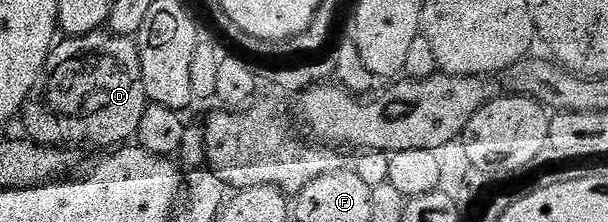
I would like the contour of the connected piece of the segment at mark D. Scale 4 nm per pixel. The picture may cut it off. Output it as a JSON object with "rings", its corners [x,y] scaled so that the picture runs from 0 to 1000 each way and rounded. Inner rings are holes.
{"rings":[[[163,140],[137,167],[109,167],[90,198],[74,302],[69,306],[63,378],[36,477],[33,550],[43,577],[41,613],[63,653],[130,662],[128,653],[141,649],[201,662],[212,640],[207,635],[212,617],[215,631],[225,604],[242,468],[225,198],[212,167]]]}

